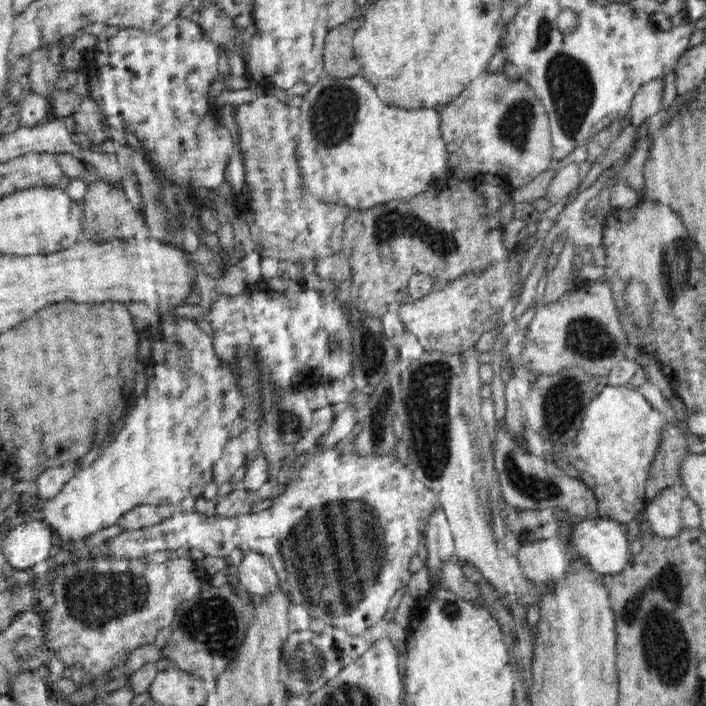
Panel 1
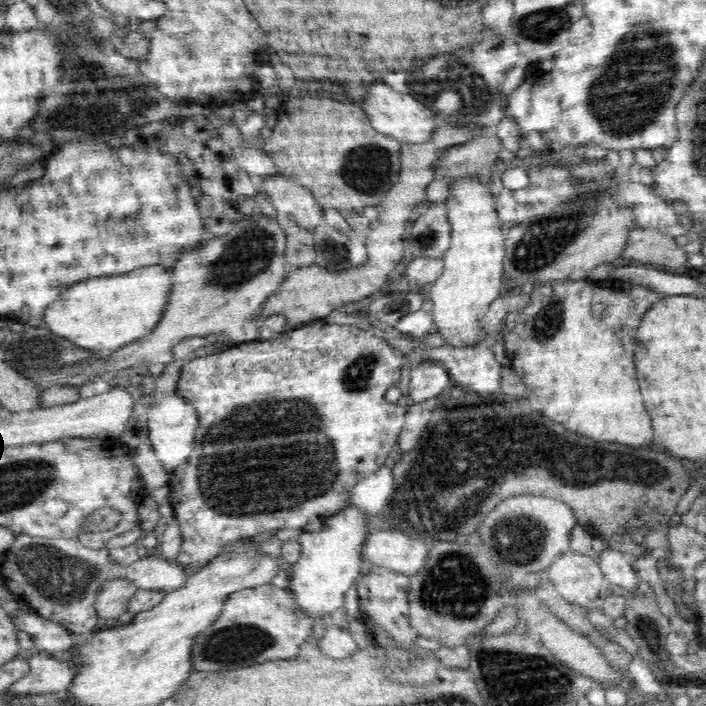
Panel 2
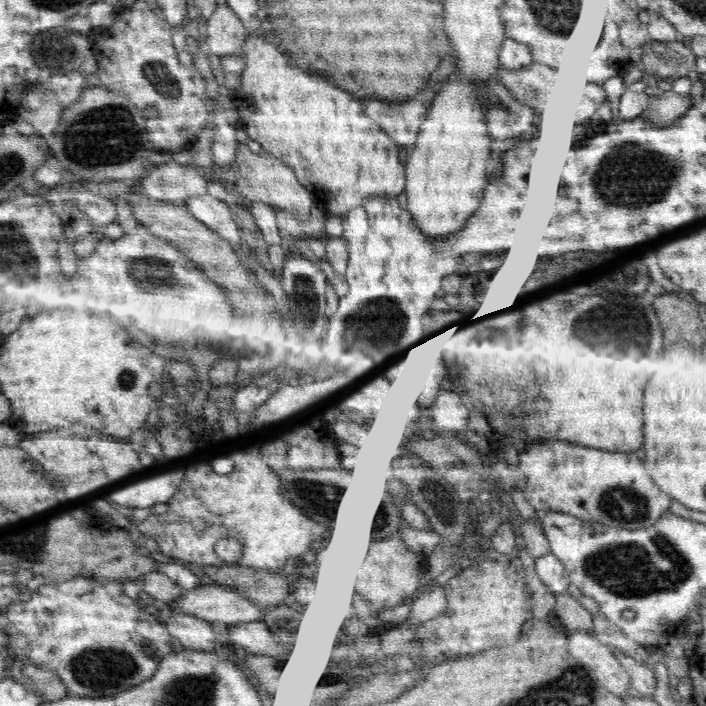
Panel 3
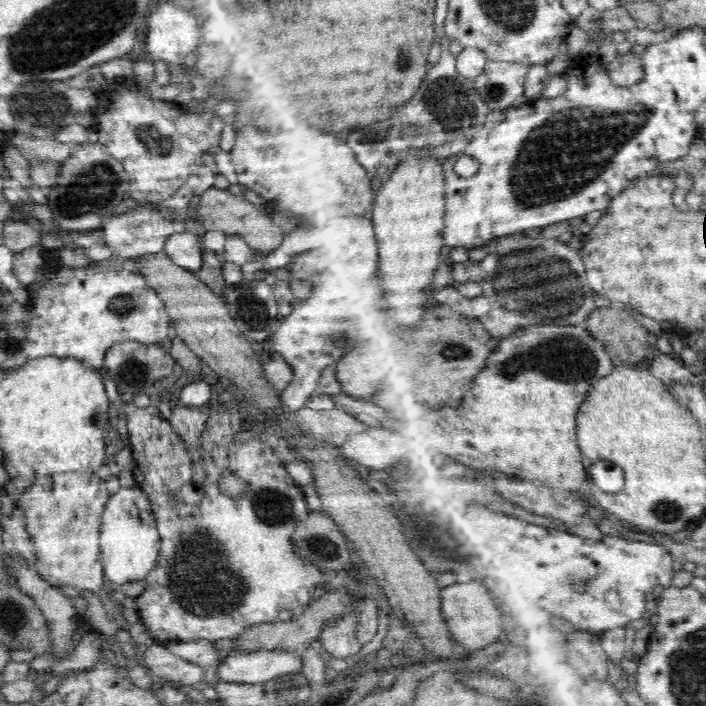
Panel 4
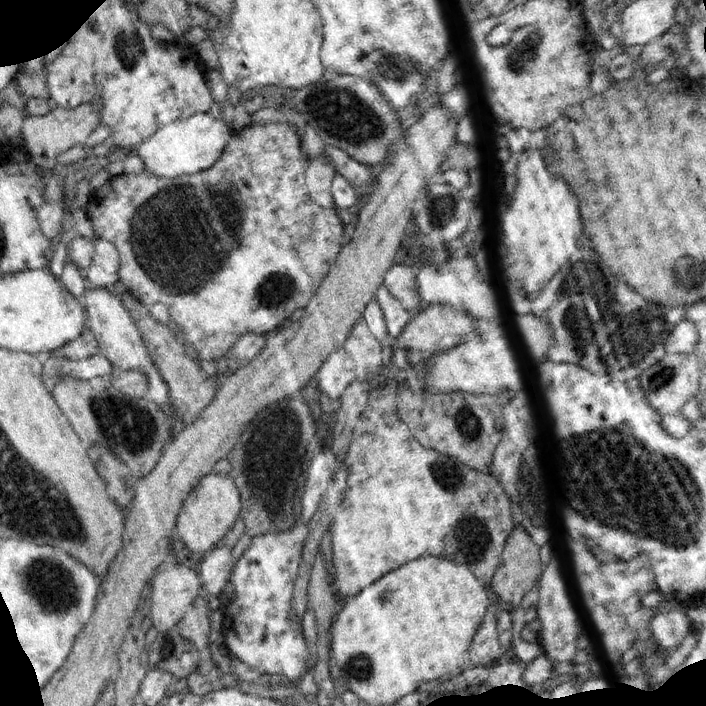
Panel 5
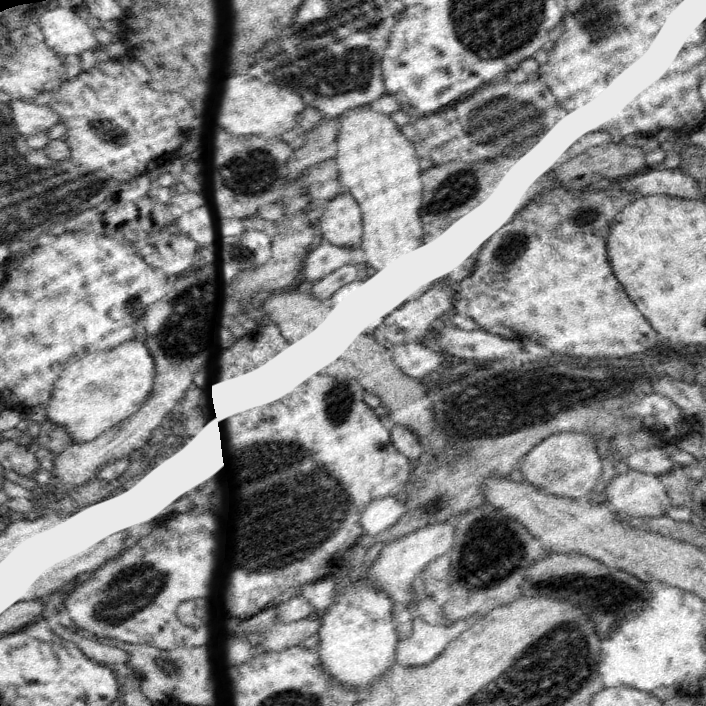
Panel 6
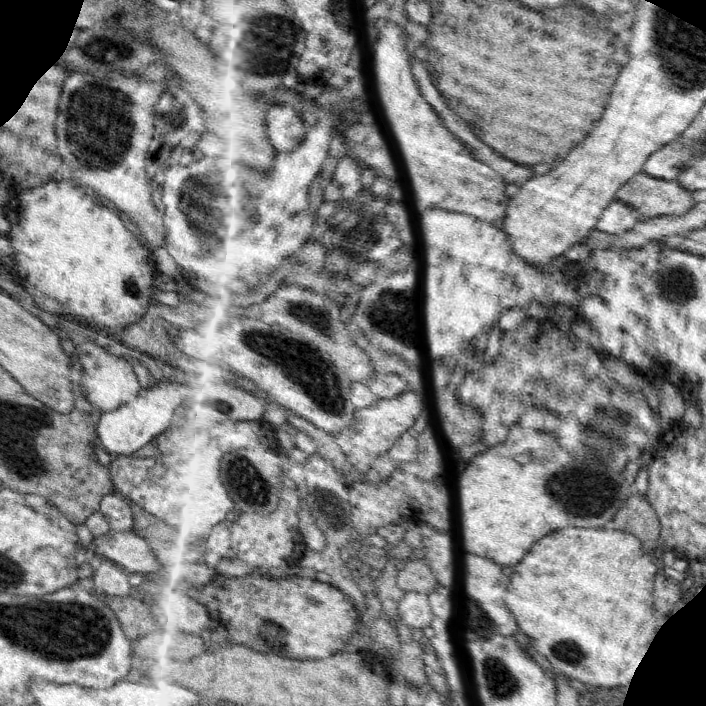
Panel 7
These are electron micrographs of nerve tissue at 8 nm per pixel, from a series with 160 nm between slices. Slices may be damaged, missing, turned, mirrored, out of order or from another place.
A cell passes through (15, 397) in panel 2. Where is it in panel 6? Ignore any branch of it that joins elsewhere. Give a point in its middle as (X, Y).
(7, 453)

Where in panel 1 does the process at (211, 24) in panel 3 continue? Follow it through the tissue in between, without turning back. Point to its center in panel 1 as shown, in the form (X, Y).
(141, 515)

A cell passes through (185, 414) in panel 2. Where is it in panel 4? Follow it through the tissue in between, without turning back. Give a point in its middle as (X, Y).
(129, 529)

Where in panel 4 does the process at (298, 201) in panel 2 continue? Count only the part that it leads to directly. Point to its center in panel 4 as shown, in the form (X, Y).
(183, 249)

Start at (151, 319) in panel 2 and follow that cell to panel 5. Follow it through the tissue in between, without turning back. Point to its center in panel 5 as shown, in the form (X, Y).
(273, 38)

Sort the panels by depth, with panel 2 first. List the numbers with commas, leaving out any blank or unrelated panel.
2, 6, 5, 4, 3, 7, 1

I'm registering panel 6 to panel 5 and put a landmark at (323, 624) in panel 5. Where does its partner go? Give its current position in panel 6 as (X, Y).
(674, 354)

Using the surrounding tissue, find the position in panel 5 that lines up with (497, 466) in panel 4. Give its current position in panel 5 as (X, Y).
(348, 493)

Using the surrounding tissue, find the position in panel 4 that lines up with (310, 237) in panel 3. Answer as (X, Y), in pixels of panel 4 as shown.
(264, 256)

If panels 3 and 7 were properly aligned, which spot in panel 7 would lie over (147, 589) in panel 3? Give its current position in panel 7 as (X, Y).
(98, 517)

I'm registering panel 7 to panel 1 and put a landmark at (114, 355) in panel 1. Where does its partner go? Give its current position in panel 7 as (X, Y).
(512, 141)

